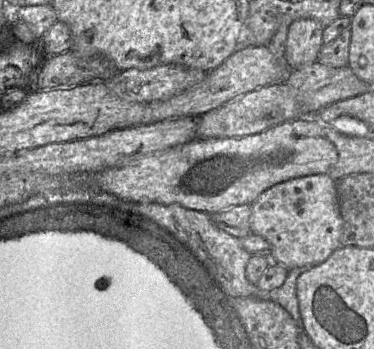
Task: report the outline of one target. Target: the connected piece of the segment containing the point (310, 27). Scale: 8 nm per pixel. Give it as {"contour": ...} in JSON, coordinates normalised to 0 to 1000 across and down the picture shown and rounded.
{"contour":[[[829,52],[794,54],[773,72],[762,178],[778,198],[850,172],[864,129],[866,80],[858,66]]]}

